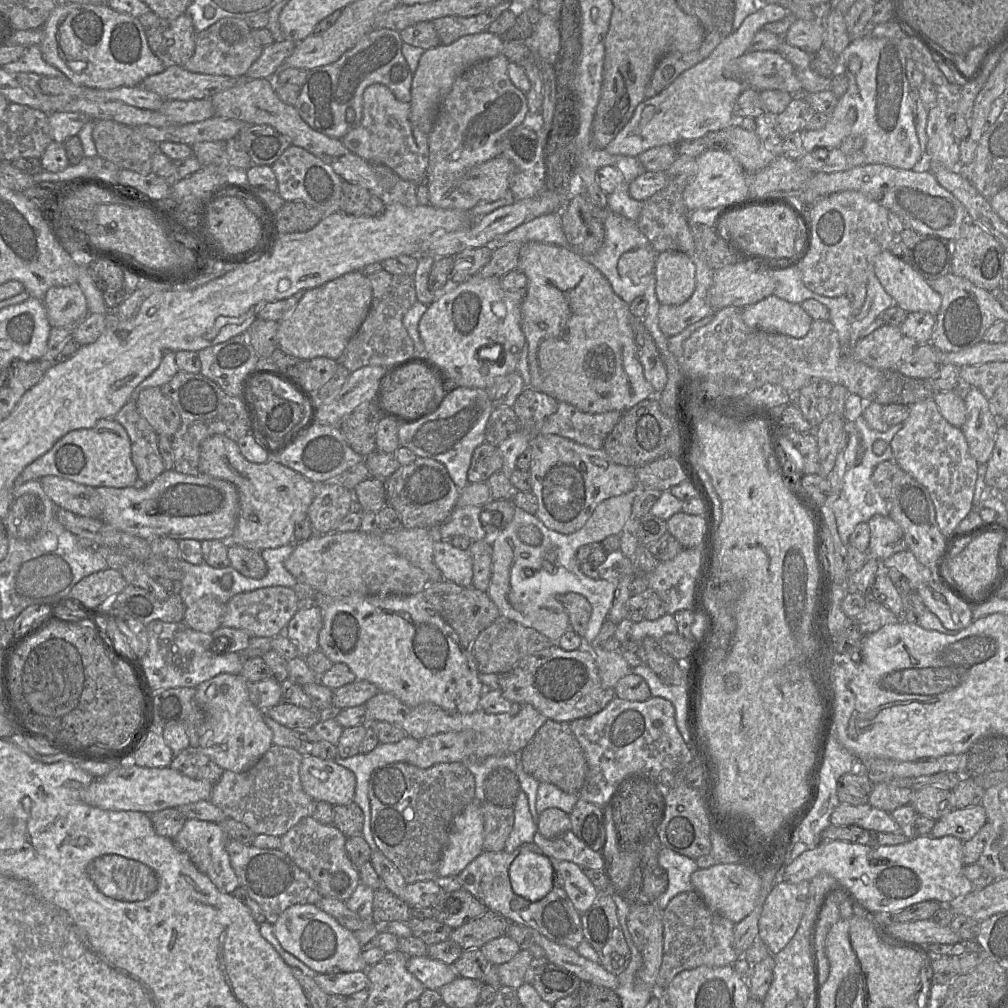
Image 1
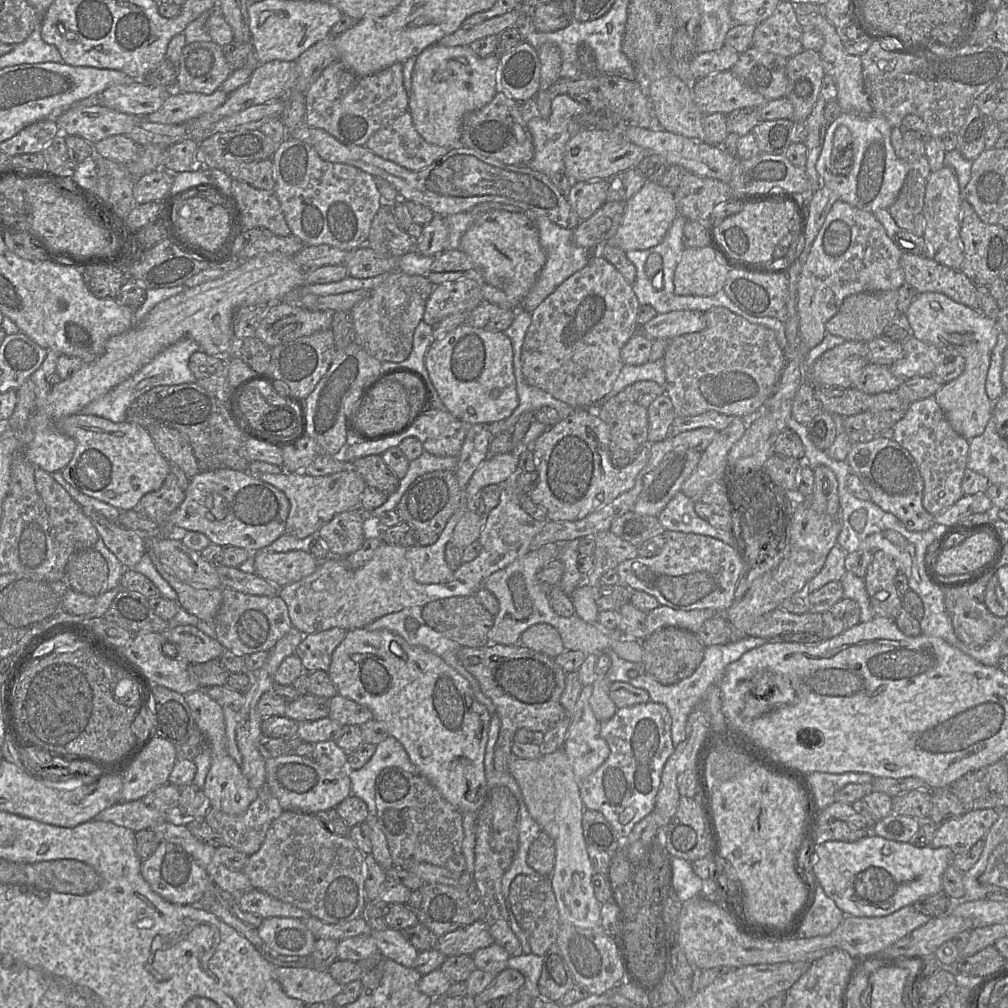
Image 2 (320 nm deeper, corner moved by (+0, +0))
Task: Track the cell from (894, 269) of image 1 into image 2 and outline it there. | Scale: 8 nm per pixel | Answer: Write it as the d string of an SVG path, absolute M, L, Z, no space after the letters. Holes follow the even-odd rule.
M937 292L917 294L905 315L915 338L937 347L944 355L961 355L964 358L963 373L943 385L934 397L957 434L969 441L981 435L992 417L994 407L987 396L985 384L991 354L1000 333L996 320Z

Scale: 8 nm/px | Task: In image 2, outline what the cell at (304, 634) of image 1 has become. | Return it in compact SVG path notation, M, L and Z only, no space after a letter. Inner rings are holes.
M334 627L304 635L294 653L300 658L304 671L308 673L319 670L328 672L332 654L347 632L344 628Z

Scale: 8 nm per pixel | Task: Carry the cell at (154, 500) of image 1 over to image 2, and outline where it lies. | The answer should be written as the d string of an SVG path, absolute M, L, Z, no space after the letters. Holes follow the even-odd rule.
M217 469L190 479L185 499L170 515L170 522L179 533L200 532L214 544L256 553L285 533L289 511L288 498L276 487L242 471Z

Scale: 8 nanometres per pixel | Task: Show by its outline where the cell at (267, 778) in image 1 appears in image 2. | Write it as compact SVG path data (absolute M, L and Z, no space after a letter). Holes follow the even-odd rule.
M265 783L258 790L257 798L248 806L244 813L232 816L214 807L210 807L205 816L205 821L220 835L222 845L231 846L247 856L251 856L260 849L271 823L283 812L284 810L280 806L278 800Z

